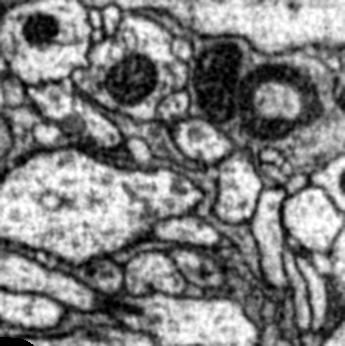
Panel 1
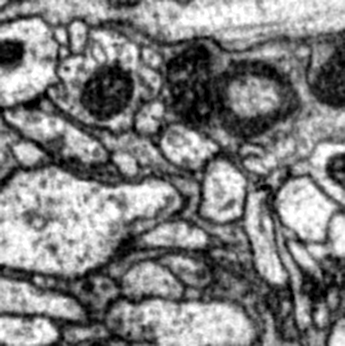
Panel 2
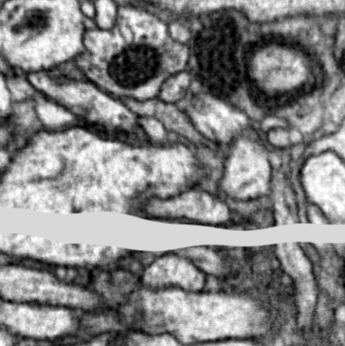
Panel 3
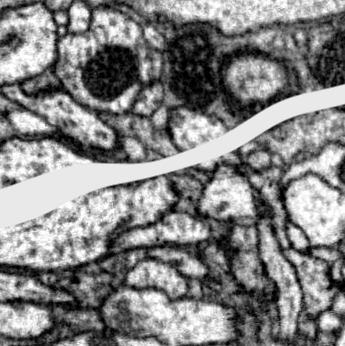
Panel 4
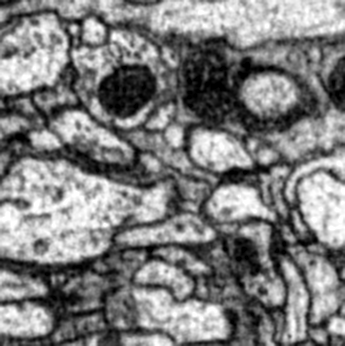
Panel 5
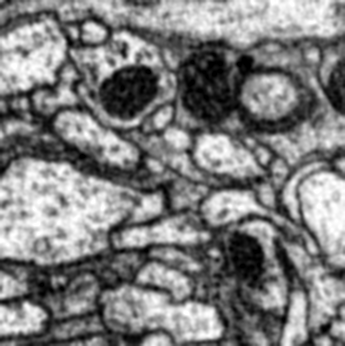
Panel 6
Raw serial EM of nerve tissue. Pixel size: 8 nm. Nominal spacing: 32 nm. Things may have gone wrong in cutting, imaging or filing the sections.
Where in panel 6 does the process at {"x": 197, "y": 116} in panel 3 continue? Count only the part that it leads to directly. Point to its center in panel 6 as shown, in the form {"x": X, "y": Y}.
{"x": 218, "y": 153}

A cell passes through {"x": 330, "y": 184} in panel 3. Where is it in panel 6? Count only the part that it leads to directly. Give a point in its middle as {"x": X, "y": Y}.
{"x": 333, "y": 209}

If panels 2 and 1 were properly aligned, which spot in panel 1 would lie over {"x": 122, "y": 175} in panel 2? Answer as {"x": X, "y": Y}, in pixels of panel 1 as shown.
{"x": 138, "y": 164}

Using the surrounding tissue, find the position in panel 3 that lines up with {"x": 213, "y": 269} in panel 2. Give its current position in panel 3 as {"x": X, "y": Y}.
{"x": 236, "y": 258}

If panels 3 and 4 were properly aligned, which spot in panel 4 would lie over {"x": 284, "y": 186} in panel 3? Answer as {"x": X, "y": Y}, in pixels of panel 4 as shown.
{"x": 265, "y": 207}

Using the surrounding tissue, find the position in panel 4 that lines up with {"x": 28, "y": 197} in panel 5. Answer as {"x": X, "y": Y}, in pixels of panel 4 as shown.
{"x": 12, "y": 174}

